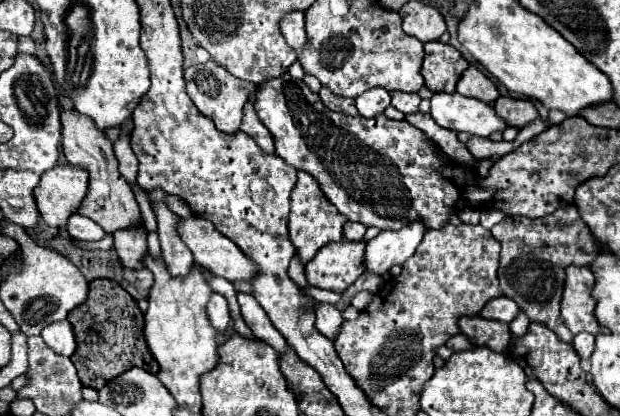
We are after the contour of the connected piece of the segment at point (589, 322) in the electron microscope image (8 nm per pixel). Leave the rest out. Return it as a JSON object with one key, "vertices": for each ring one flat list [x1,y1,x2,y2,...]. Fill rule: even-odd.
{"vertices":[[567,267,565,289,561,299,561,321,573,333,587,331,591,335,601,333,601,325,593,315,595,301,591,299,591,287,595,277,589,267]]}

